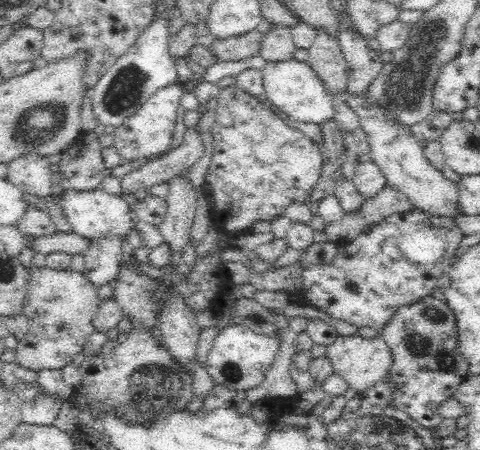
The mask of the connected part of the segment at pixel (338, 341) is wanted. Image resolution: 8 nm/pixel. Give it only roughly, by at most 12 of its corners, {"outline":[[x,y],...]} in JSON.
{"outline":[[340,335],[326,347],[332,373],[358,393],[392,364],[380,336]]}

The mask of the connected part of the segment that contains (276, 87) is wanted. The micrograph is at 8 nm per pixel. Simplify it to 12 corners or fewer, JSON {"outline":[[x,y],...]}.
{"outline":[[307,62],[267,63],[266,98],[290,120],[322,125],[338,98]]}

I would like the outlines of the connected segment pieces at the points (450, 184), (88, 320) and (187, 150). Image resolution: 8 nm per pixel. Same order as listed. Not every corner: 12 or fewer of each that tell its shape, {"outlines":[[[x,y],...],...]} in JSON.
{"outlines":[[[366,92],[342,94],[368,133],[370,160],[415,210],[455,220],[456,183],[434,168],[410,128]],[[29,270],[20,366],[62,369],[91,343],[85,273]],[[186,130],[176,148],[120,178],[120,196],[141,191],[190,168],[204,154],[199,134]]]}

